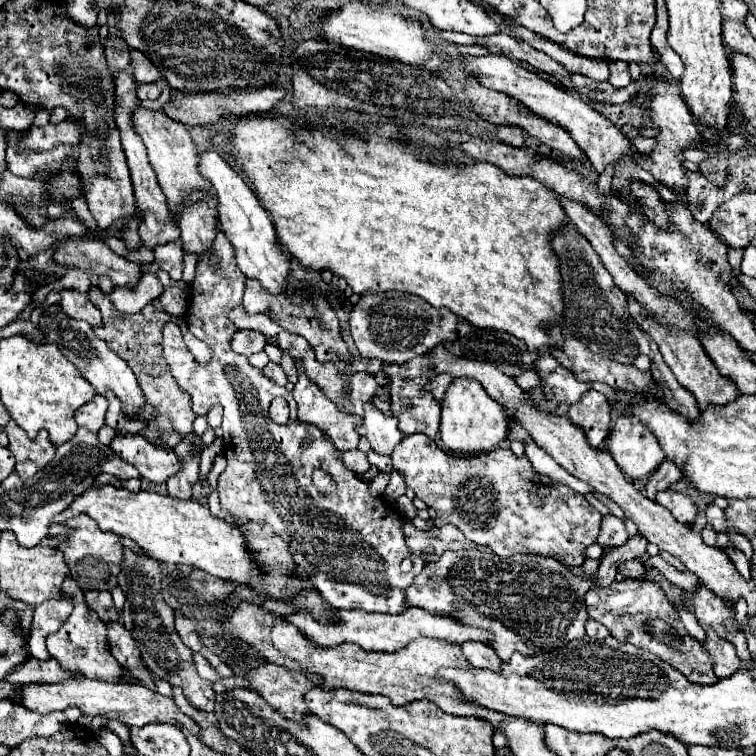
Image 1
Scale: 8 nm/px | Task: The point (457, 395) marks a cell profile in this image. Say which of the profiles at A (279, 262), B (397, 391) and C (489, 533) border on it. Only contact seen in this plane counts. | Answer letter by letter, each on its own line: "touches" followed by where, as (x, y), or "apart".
A: apart
B: touches (440, 419)
C: touches (470, 455)

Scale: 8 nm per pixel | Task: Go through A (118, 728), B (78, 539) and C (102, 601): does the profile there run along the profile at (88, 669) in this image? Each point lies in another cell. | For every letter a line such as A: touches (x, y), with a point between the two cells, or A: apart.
A: apart
B: touches (76, 582)
C: touches (92, 609)

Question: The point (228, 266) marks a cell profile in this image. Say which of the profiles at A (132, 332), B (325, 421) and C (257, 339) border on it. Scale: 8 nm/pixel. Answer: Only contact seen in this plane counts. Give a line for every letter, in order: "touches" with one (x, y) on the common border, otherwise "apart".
A: touches (176, 381)
B: touches (312, 423)
C: touches (232, 349)

